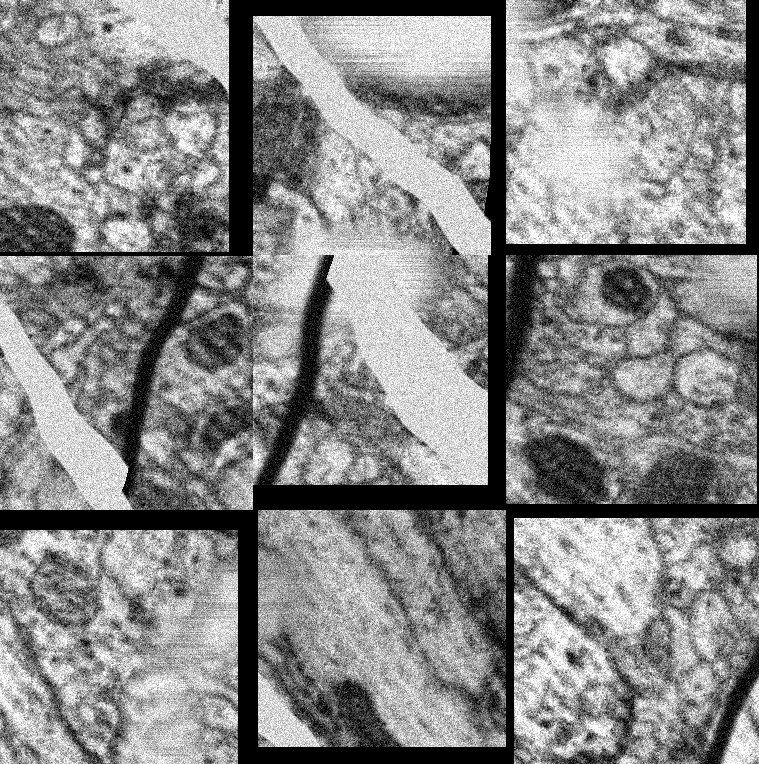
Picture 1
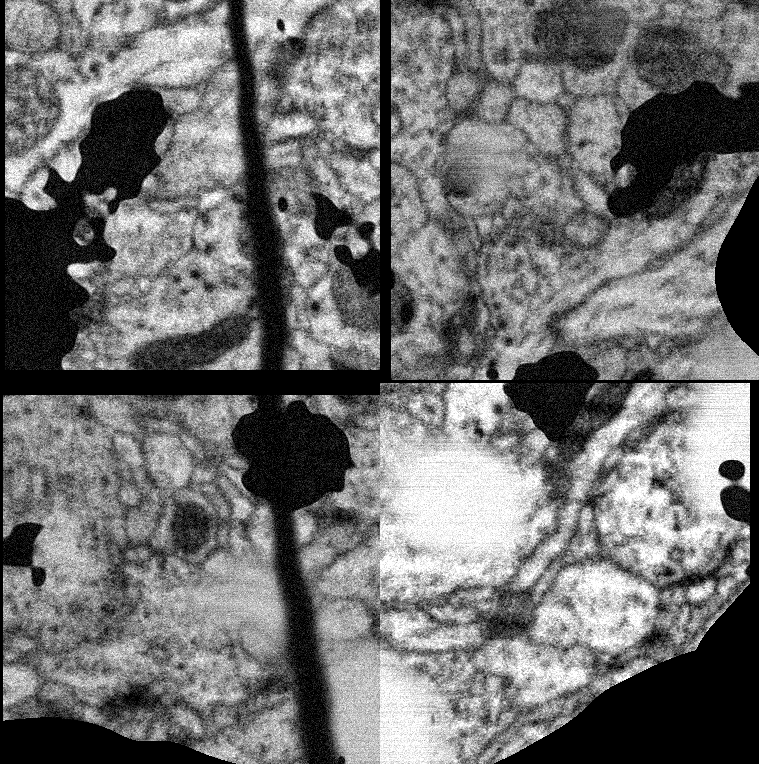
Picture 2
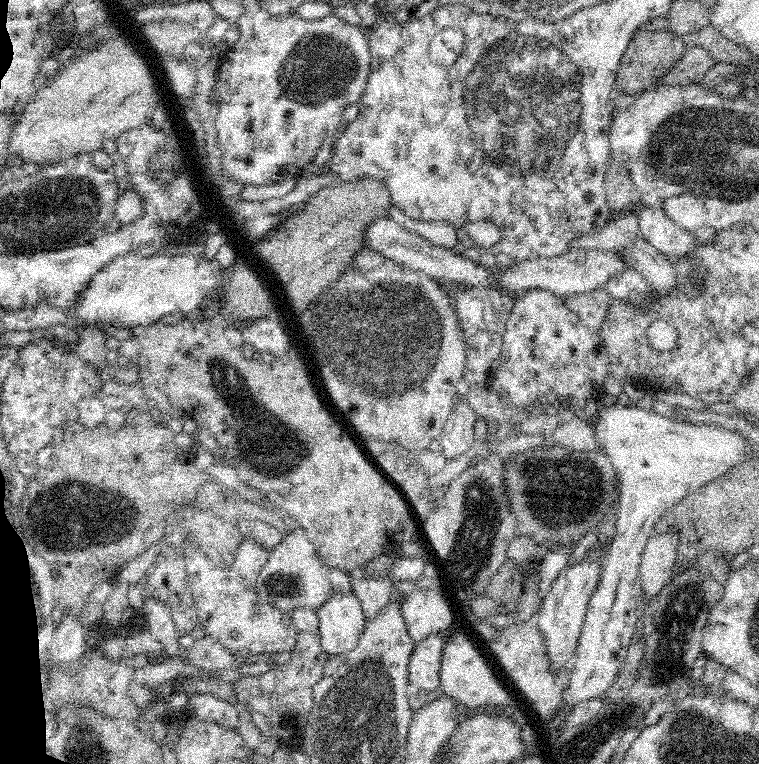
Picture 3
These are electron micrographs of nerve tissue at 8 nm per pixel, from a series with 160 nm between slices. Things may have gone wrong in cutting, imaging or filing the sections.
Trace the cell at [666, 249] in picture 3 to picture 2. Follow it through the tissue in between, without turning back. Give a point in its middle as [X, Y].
[546, 124]

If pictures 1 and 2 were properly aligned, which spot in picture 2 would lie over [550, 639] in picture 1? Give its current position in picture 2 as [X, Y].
[635, 512]

